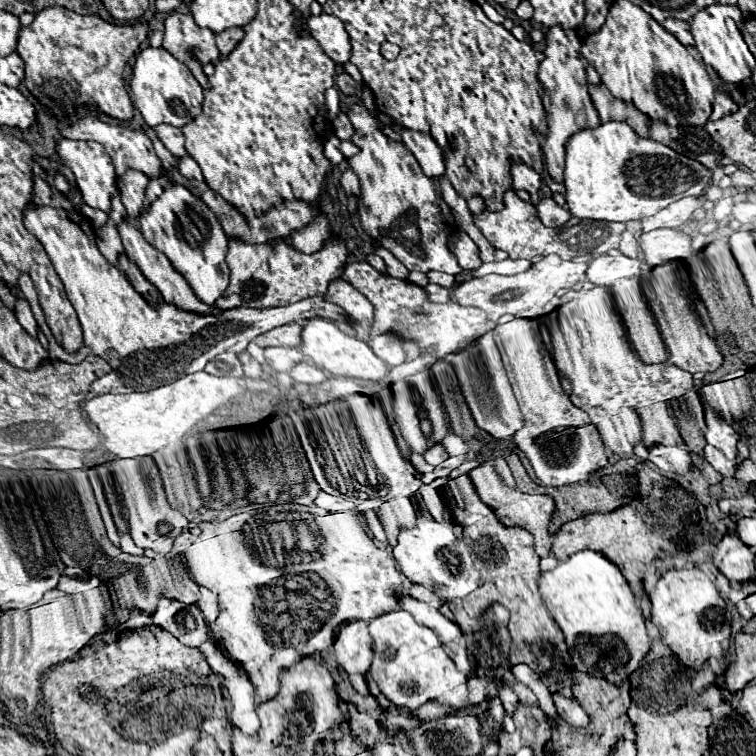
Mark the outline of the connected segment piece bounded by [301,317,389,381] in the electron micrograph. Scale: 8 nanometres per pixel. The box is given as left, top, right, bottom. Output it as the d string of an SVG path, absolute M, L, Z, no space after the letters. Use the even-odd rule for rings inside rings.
M309 319L307 325L303 327L303 343L301 351L315 361L315 365L323 371L329 371L337 377L351 377L351 379L363 379L363 381L381 381L387 375L387 365L371 351L371 347L353 337L343 333L333 321L329 319Z

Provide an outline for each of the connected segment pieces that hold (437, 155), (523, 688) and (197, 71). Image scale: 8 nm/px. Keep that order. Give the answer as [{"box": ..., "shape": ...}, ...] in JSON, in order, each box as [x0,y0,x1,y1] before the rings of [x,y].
[{"box":[401,129,445,177],"shape":[[[403,129],[401,137],[405,141],[405,147],[415,155],[427,177],[441,177],[445,173],[445,149],[441,149],[441,145],[433,141],[433,137],[409,129]]]},{"box":[513,681,537,705],"shape":[[[517,681],[517,683],[513,685],[513,691],[517,693],[521,705],[537,705],[537,697],[535,697],[533,691],[531,691],[527,685],[523,685],[521,681]]]},{"box":[163,11,219,87],"shape":[[[173,11],[165,21],[163,47],[193,71],[201,87],[209,87],[201,63],[215,63],[219,59],[215,33],[211,29],[201,29],[191,15]]]}]

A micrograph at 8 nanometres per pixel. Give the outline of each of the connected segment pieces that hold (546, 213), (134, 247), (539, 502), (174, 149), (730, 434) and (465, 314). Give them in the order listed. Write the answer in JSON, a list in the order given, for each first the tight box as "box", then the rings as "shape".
[{"box":[537,197,571,227],"shape":[[[551,197],[541,199],[537,205],[537,215],[543,221],[545,227],[561,227],[571,219],[571,213],[563,207],[559,207]]]},{"box":[119,221,221,313],"shape":[[[123,221],[123,223],[119,225],[119,235],[121,235],[121,241],[123,241],[123,247],[125,247],[127,257],[141,269],[141,273],[143,273],[145,279],[159,289],[159,293],[161,293],[161,297],[163,297],[165,301],[169,301],[171,305],[177,305],[179,309],[185,309],[185,311],[189,311],[189,313],[221,313],[221,309],[209,307],[209,305],[205,305],[205,303],[201,303],[201,301],[197,299],[197,295],[193,293],[193,289],[191,289],[191,285],[185,281],[185,277],[181,277],[181,273],[177,273],[177,269],[171,265],[171,261],[169,261],[161,251],[153,249],[153,247],[143,239],[143,235],[141,235],[139,229],[135,229],[133,225],[129,225],[127,221]]]},{"box":[469,463,555,557],"shape":[[[483,463],[479,467],[475,467],[471,473],[469,473],[481,501],[485,505],[489,505],[499,521],[507,527],[523,527],[527,529],[533,537],[535,537],[535,551],[539,557],[547,557],[551,555],[551,535],[547,531],[549,527],[549,521],[551,521],[551,515],[555,511],[555,501],[549,497],[549,495],[527,495],[527,493],[521,493],[519,489],[511,489],[507,487],[505,483],[501,483],[501,477],[497,475],[493,463]]]},{"box":[155,125,187,159],"shape":[[[157,125],[155,131],[157,131],[161,143],[163,143],[163,145],[165,145],[165,147],[175,155],[175,157],[181,159],[181,157],[187,155],[187,151],[185,151],[185,147],[183,147],[185,137],[183,137],[181,129],[171,127],[171,125]]]},{"box":[705,405,739,459],"shape":[[[705,405],[705,423],[707,423],[707,433],[705,439],[709,445],[721,449],[725,453],[725,457],[735,459],[737,455],[737,441],[739,441],[739,433],[727,425],[709,405]]]},{"box":[343,261,487,359],"shape":[[[365,261],[347,263],[345,267],[347,269],[343,273],[343,279],[351,281],[351,285],[375,305],[375,321],[371,327],[371,337],[385,331],[395,331],[403,339],[415,341],[419,349],[435,351],[435,355],[443,359],[449,353],[465,349],[469,343],[487,333],[487,315],[477,307],[463,307],[453,301],[431,303],[419,285],[395,277],[383,277]]]}]

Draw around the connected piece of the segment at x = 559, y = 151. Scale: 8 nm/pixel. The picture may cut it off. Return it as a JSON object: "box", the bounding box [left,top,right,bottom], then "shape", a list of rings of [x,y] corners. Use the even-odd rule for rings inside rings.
{"box":[537,25,601,183],"shape":[[[559,25],[551,27],[545,37],[545,49],[543,49],[545,59],[541,61],[539,73],[537,73],[537,79],[543,85],[543,107],[545,107],[547,123],[549,123],[549,133],[547,133],[543,151],[547,157],[547,171],[557,183],[563,183],[567,139],[585,127],[597,127],[601,123],[591,103],[591,97],[587,93],[587,75],[585,75],[587,61],[585,57],[581,57],[579,49],[581,49],[581,39],[577,37],[573,29],[561,29]],[[581,113],[583,113],[583,123],[579,121]]]}

